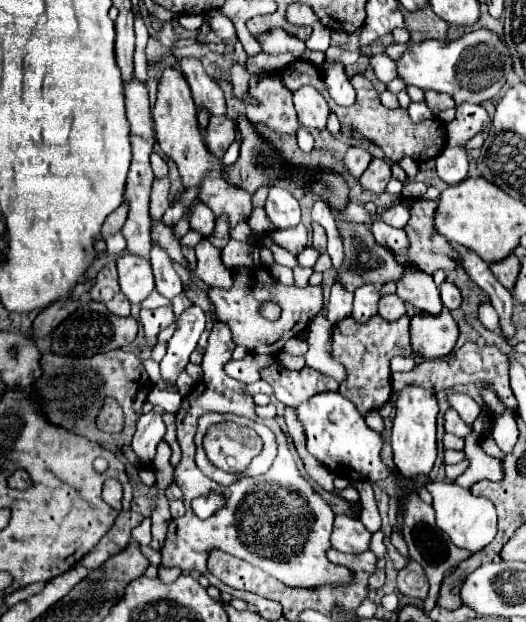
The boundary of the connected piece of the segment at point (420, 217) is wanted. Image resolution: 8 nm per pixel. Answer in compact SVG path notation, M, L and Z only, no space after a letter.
M415 202L411 206L411 220L405 226L411 242L407 260L415 262L425 274L433 274L439 268L449 272L459 266L457 252L433 228L435 208L435 202Z

